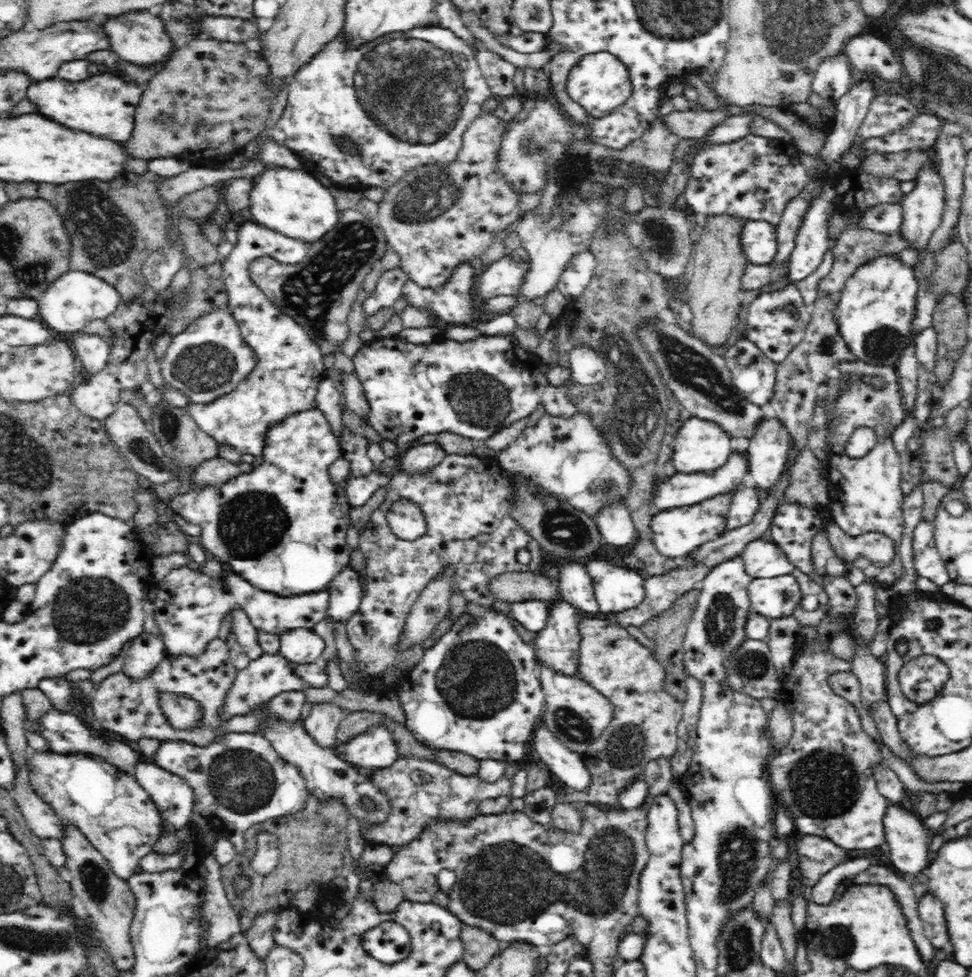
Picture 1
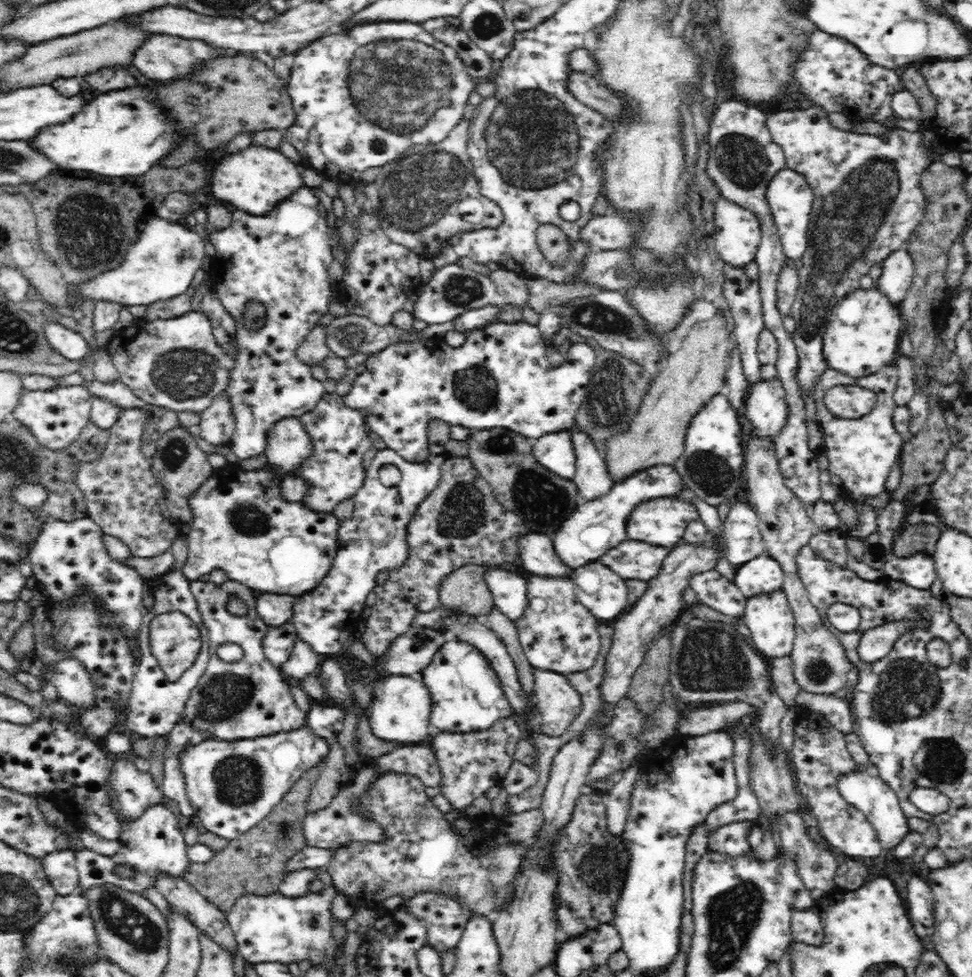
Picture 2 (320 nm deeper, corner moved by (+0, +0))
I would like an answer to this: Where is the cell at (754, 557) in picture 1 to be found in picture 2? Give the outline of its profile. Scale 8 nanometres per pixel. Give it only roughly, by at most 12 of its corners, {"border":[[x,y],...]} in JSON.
{"border":[[768,554],[737,567],[746,598],[783,588],[783,570]]}

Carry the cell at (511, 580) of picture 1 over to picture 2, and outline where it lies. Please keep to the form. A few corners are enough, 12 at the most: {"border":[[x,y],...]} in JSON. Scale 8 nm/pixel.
{"border":[[485,566],[454,569],[438,586],[448,611],[482,616],[494,601]]}

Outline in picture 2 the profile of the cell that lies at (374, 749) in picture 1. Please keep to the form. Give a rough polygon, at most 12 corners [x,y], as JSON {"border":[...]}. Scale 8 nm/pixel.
{"border":[[419,672],[379,676],[374,736],[416,744],[431,735],[431,697]]}

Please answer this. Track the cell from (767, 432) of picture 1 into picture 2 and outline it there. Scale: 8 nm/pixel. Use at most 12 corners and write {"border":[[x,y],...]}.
{"border":[[778,376],[751,384],[745,416],[759,436],[778,437],[789,414]]}

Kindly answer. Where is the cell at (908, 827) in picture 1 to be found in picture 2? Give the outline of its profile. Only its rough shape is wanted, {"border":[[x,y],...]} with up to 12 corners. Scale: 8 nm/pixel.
{"border":[[867,767],[839,794],[873,824],[885,851],[910,832],[899,797]]}

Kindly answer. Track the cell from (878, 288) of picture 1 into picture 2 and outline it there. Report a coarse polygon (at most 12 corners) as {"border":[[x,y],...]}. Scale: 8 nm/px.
{"border":[[874,288],[838,302],[828,368],[864,378],[893,363],[900,308]]}

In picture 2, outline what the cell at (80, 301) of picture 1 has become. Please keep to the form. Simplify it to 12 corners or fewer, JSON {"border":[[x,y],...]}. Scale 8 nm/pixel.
{"border":[[158,216],[80,298],[180,298],[206,257],[199,229]]}

